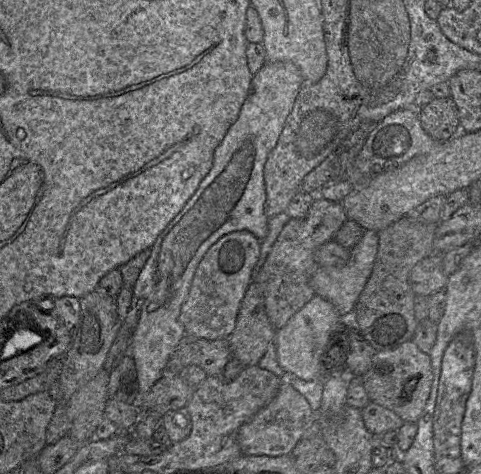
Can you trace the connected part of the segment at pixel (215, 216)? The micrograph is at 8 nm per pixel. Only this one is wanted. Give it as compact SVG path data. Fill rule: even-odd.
M266 62L253 75L249 94L237 121L214 152L213 167L209 175L189 202L183 217L161 243L148 249L151 250L151 255L133 286L138 305L138 321L129 344L129 354L135 362L139 386L136 404L133 405L139 410L140 398L163 377L171 354L185 335L180 321L181 308L196 269L206 253L220 239L234 232L248 231L259 241L267 237L264 167L303 83L300 69L291 62Z

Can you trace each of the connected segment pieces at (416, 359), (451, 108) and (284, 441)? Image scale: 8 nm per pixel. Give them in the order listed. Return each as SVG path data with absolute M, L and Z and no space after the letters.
M410 340L393 350L377 352L362 381L370 402L393 411L405 423L416 423L424 412L432 388L431 360Z
M435 98L420 110L420 123L433 140L447 142L460 134L459 111L452 98Z
M282 381L275 398L243 424L237 435L242 455L277 457L289 455L297 443L313 431L315 412L289 381Z

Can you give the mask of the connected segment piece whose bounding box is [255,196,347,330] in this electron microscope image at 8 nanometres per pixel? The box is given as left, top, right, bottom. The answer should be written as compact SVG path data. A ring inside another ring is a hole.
M315 196L305 218L289 219L283 227L255 279L263 295L266 314L276 330L283 328L315 296L310 285L310 280L319 267L314 253L324 243L333 241L346 221L347 216L341 203Z

